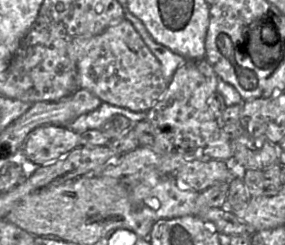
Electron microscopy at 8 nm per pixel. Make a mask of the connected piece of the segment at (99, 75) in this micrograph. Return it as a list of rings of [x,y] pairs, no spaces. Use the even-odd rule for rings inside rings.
[[[126,19],[99,35],[73,38],[67,50],[76,67],[78,87],[90,91],[104,103],[133,112],[147,112],[168,87],[159,61]]]

